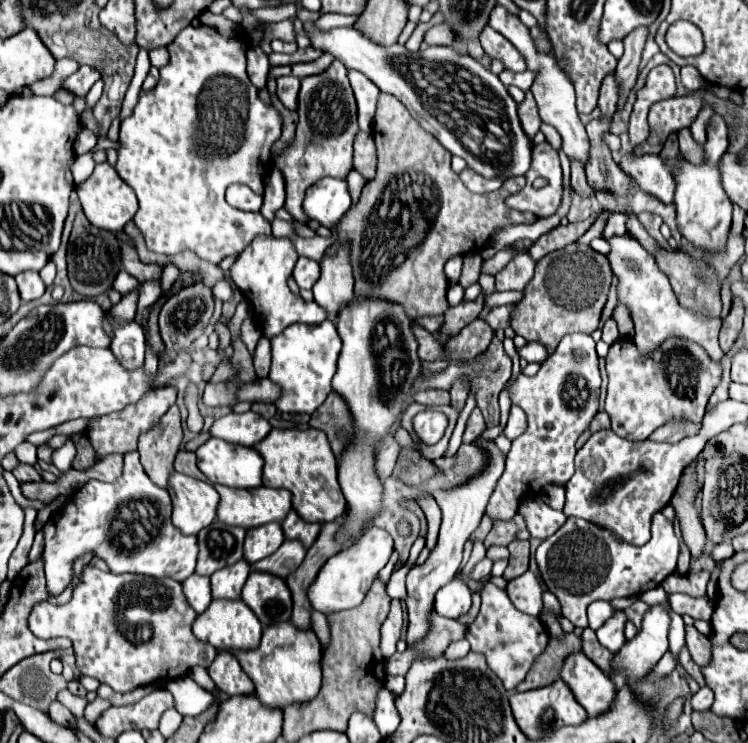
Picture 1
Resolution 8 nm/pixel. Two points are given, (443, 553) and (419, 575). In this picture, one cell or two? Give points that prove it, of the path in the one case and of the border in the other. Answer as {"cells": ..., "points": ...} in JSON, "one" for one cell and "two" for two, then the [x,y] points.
{"cells":"one","points":[[430,564]]}

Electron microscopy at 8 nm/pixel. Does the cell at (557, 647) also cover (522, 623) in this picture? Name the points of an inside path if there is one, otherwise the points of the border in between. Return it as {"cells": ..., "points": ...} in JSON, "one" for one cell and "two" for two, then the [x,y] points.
{"cells":"two","points":[[515,691],[516,686],[524,681],[535,659],[545,650],[549,637]]}

